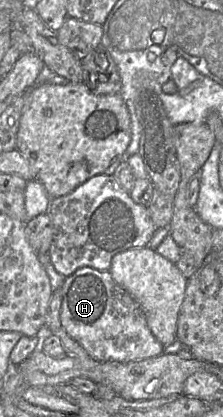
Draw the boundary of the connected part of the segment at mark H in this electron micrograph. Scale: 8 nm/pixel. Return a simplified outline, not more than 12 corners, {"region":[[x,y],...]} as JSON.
{"region":[[110,271],[60,287],[61,326],[98,361],[156,357],[134,298]]}

